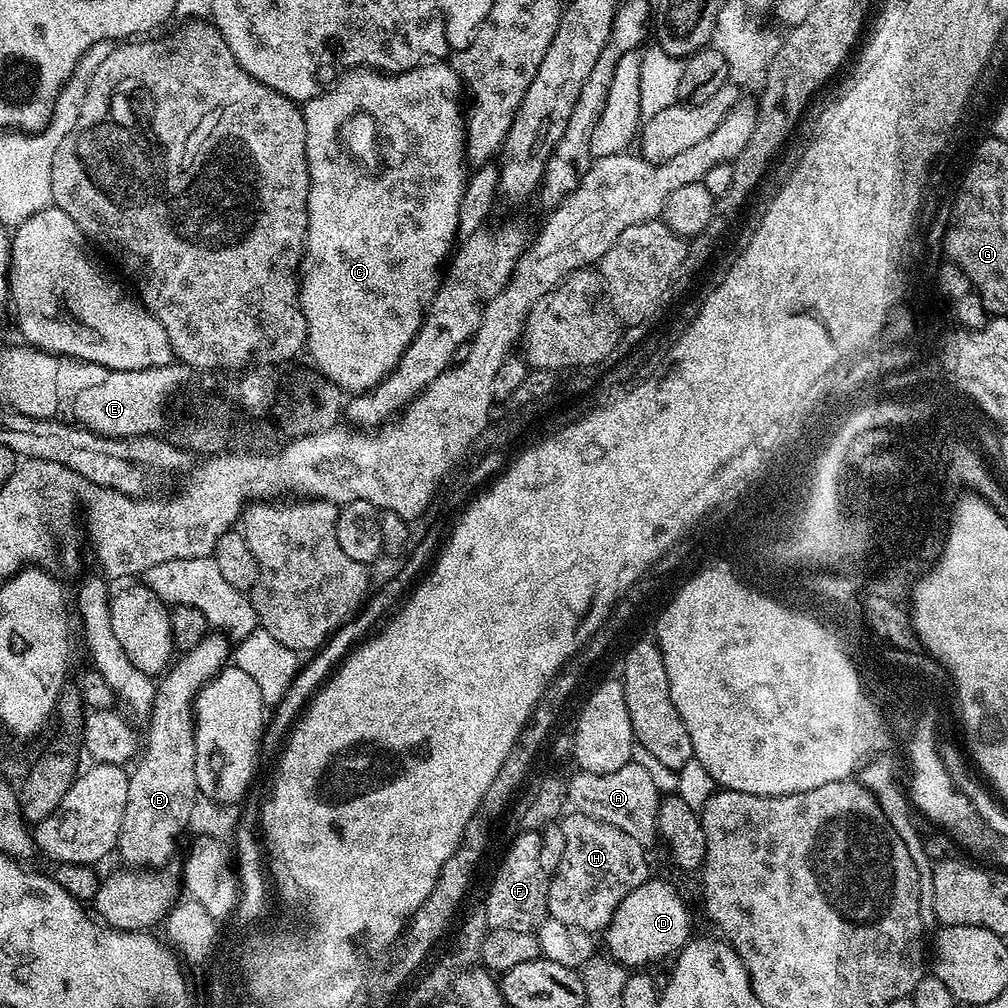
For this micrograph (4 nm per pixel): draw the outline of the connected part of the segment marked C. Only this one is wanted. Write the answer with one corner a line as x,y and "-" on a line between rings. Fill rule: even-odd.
429,62
419,64
417,68
411,68
405,72
381,72
371,66
361,66
355,70
345,71
343,74
345,76
329,92
328,89
321,91
319,96
303,101
302,104
304,125
306,126
304,153
308,163
308,225
304,235
304,250
298,273
298,311
304,316
307,328
306,356
316,363
315,371
323,379
335,384
341,392
359,394
369,392
375,384
382,382
394,371
396,363
400,361
402,354
415,338
416,332
424,320
425,312
432,305
432,299
435,298
436,291
440,289
442,283
442,269
458,240
456,237
458,212
462,205
464,188
468,186
470,172
466,167
464,146
466,108
463,103
460,105
462,81
451,63
-
360,108
372,112
372,115
380,121
380,127
387,136
388,146
391,148
391,171
380,179
365,179
359,176
347,151
341,144
343,124
352,119

